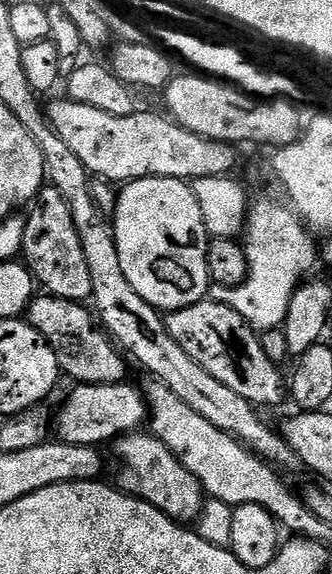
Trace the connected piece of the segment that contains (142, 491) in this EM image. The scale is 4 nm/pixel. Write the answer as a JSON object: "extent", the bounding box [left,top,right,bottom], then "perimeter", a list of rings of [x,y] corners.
{"extent":[109,434,205,524],"perimeter":[[[123,434],[110,443],[109,454],[110,450],[115,457],[113,482],[124,494],[153,504],[153,508],[165,512],[165,516],[177,523],[191,524],[198,519],[205,495],[197,476],[193,476],[193,472],[189,472],[189,468],[185,468],[185,464],[181,464],[177,456],[173,456],[173,452],[169,452],[169,448],[165,448],[165,444],[161,444],[161,440],[157,440],[154,434]]]}

